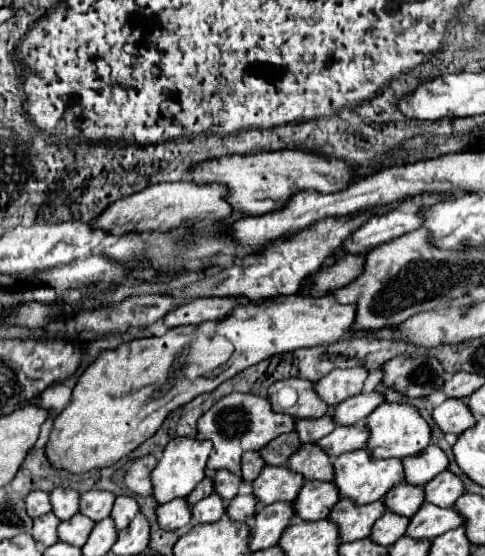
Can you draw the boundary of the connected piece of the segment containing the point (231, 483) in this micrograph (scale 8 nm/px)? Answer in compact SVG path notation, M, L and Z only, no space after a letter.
M216 471L214 473L214 491L228 503L236 493L238 493L238 487L240 487L242 479L238 475L232 475L232 473L226 473L226 471Z

